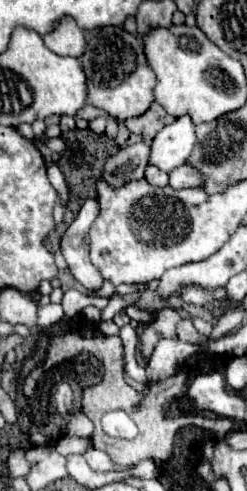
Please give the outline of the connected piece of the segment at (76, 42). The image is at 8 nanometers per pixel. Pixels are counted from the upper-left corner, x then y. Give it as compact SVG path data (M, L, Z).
M66 16L60 20L60 24L56 26L54 32L44 36L44 44L56 52L58 56L72 56L72 58L80 58L86 50L86 40L84 40L84 32L78 28L76 20Z

